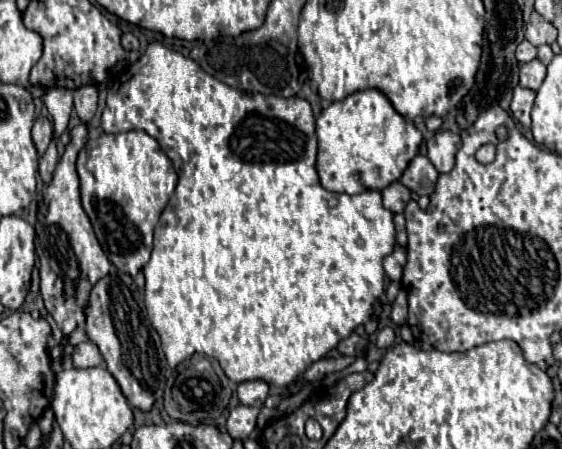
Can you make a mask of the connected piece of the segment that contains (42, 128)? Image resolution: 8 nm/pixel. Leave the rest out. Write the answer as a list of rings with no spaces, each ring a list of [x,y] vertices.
[[[38,116],[34,120],[34,128],[32,128],[32,140],[36,144],[38,154],[42,156],[52,140],[52,122],[46,116]]]

